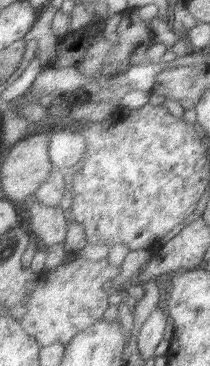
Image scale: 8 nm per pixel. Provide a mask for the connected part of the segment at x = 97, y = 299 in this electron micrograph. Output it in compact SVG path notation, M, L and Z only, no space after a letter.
M82 252L76 254L76 260L62 264L50 274L42 274L38 288L34 290L32 300L28 300L28 314L22 320L24 330L36 338L42 348L56 342L72 344L88 328L94 328L110 308L110 292L106 292L106 282L116 282L122 272L122 266L110 266L110 260L88 262Z

